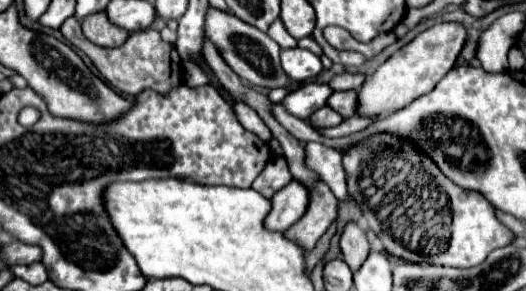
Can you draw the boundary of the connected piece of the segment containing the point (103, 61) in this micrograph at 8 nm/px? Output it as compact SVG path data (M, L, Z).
M69 17L63 27L61 27L63 37L79 47L89 59L91 63L97 67L97 71L101 73L101 77L119 93L123 95L137 95L137 91L143 89L153 89L157 93L167 93L169 89L177 87L181 83L181 57L175 49L175 45L165 43L159 35L159 31L155 29L145 29L145 31L137 31L131 33L129 39L125 41L125 45L121 47L99 47L95 43L91 43L83 31L81 31L81 23L75 17Z

